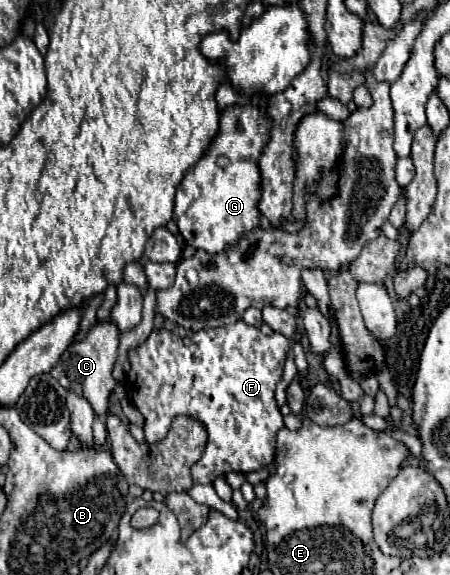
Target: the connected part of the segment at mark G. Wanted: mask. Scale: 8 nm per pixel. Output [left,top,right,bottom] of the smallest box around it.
[174,105,270,253]

